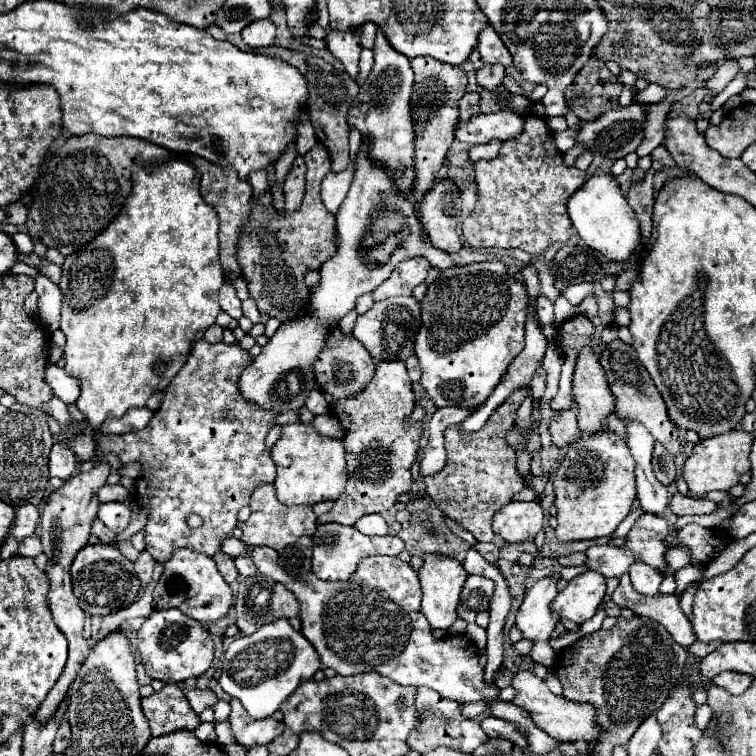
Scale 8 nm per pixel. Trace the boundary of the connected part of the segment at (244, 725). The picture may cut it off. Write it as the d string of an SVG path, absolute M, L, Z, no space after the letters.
M231 700L231 728L235 732L235 738L245 746L257 746L257 744L269 744L273 742L277 736L281 736L283 732L283 722L275 720L275 718L265 718L265 720L253 720L249 718L249 714L243 710L241 702Z

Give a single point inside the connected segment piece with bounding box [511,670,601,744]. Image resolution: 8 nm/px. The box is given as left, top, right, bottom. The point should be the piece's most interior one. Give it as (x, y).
(560, 718)

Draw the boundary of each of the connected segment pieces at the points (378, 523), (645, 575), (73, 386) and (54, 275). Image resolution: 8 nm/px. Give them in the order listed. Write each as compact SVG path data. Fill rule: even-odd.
M367 514L363 516L355 528L367 536L385 536L387 534L387 522L381 514Z
M633 562L633 566L629 568L629 576L631 576L631 584L635 586L635 590L645 596L657 594L659 584L663 580L663 576L657 574L657 570L651 570L651 566L645 566L643 562Z
M53 364L47 368L45 378L51 384L51 388L59 400L63 400L65 404L75 404L75 400L79 398L79 382L75 378L67 376L63 372L63 368L53 366Z
M47 262L45 266L41 266L41 268L37 268L41 274L45 274L45 276L49 276L51 278L51 282L59 282L61 280L61 268L57 266L57 264L53 264L53 262Z

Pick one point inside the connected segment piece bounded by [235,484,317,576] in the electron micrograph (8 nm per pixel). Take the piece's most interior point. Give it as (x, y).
(272, 524)

